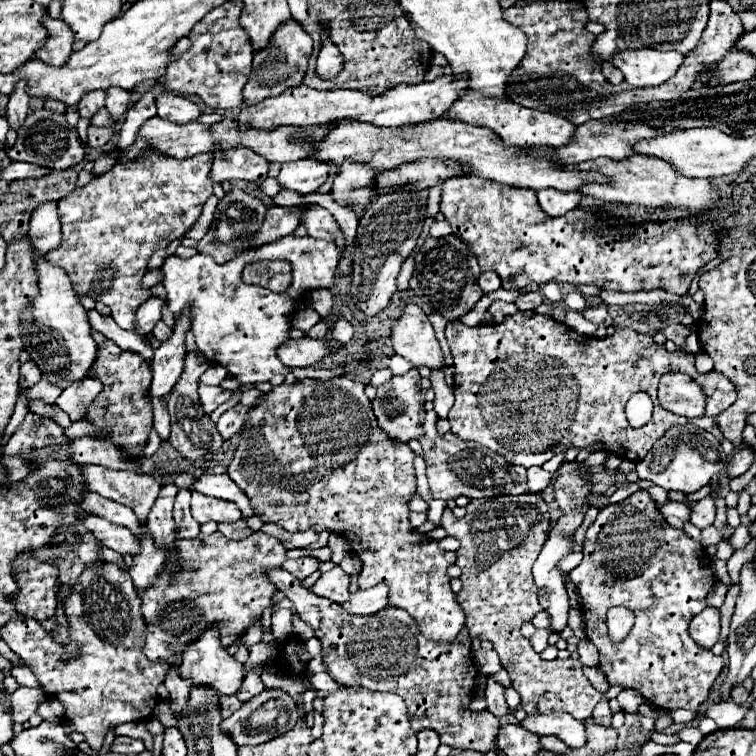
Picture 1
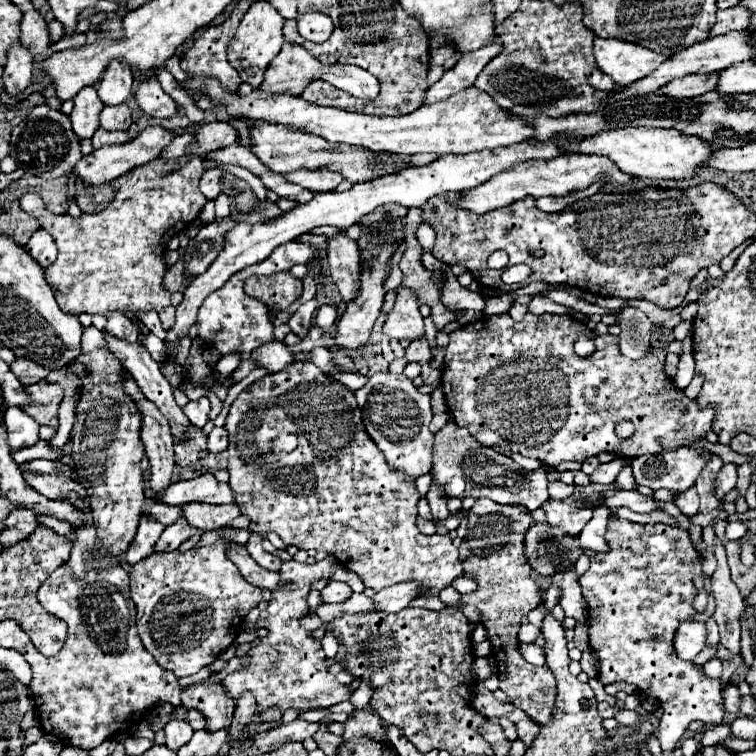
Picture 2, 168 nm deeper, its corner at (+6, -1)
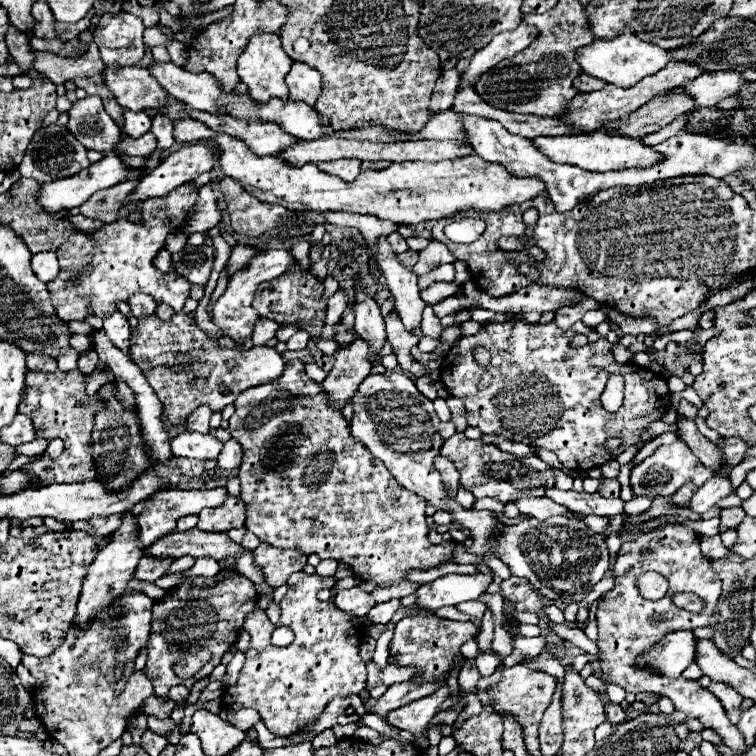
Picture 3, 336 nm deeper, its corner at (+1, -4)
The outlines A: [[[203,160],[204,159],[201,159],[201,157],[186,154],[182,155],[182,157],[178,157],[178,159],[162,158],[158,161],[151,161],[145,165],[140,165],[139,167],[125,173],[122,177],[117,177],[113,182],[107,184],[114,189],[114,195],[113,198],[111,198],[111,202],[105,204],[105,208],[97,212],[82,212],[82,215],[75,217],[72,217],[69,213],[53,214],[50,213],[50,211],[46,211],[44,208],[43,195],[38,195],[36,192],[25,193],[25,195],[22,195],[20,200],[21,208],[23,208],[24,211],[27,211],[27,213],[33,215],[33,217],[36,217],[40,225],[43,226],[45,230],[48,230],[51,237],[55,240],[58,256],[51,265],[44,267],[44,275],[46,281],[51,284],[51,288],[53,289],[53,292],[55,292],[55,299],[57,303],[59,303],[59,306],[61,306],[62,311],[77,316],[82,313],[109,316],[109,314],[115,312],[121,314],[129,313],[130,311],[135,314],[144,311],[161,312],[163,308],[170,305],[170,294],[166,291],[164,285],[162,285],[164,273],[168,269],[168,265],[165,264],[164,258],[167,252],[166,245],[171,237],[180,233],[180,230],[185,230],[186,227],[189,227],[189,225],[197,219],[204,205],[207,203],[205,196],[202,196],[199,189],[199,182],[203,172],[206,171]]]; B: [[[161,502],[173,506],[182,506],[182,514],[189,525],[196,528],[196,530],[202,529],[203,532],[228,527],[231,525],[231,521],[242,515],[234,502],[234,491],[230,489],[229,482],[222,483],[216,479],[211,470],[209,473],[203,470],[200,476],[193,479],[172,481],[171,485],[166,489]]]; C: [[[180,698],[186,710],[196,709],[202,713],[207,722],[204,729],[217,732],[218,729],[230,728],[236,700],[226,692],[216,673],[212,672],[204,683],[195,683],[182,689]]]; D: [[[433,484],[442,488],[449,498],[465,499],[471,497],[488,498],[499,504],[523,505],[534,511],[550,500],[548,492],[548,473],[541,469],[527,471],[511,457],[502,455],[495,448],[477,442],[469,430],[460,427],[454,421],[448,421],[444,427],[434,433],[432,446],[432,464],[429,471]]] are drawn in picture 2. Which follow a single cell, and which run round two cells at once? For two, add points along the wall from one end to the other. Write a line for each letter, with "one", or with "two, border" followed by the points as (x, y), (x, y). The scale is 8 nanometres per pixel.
A: one
B: two, border (233, 502), (213, 504), (192, 501), (181, 505)
C: one
D: one

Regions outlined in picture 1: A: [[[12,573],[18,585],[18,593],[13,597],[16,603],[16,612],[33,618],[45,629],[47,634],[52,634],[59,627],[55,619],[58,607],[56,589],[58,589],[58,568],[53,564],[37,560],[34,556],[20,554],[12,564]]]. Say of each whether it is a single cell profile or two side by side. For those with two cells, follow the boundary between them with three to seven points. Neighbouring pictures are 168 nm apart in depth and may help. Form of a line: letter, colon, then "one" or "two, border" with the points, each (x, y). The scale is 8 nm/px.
A: one

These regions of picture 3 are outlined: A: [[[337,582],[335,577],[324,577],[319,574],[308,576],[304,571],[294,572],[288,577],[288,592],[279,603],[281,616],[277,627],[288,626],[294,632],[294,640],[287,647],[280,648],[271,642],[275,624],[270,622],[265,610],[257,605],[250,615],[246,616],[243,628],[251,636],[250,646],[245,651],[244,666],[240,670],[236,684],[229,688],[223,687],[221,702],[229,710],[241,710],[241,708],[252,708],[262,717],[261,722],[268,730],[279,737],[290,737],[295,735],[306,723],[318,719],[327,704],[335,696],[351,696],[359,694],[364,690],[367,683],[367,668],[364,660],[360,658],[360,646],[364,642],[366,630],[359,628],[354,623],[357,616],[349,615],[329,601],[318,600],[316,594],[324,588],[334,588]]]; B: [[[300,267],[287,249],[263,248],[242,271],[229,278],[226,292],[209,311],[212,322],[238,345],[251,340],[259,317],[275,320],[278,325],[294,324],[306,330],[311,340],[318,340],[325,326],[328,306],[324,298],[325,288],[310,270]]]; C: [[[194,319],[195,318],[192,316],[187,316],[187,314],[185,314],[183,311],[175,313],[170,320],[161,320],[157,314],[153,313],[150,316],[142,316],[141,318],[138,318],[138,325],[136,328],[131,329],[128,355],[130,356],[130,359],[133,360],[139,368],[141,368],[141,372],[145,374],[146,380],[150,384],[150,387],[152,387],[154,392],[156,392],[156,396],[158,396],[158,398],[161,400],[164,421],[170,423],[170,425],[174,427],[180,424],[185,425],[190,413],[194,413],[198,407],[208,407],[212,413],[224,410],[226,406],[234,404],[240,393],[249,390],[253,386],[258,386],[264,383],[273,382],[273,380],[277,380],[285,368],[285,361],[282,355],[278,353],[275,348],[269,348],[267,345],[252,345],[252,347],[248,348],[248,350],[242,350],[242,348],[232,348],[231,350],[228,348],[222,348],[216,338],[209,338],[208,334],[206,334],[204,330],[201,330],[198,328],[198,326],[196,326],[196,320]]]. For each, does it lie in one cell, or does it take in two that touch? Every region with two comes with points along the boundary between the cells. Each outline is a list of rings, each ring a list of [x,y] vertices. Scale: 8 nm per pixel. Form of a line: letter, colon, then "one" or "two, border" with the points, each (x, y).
A: one
B: two, border (295, 263), (286, 271), (269, 280), (262, 281), (257, 286), (251, 306), (259, 316)
C: one

